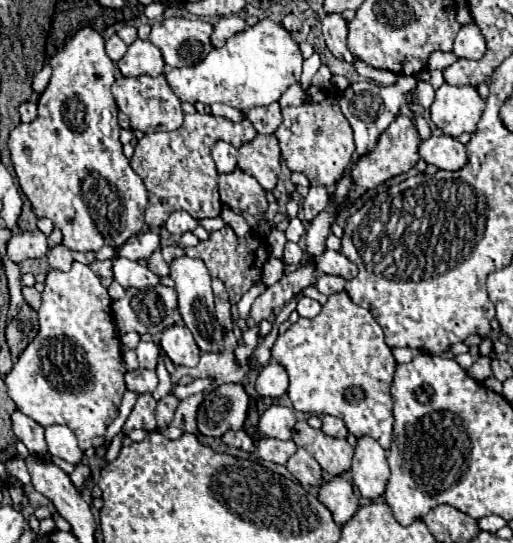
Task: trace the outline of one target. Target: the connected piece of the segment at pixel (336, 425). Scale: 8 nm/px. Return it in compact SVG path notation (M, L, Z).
M324 415L322 417L322 431L330 437L348 437L348 431L344 427L344 423L338 419L338 417L332 417L332 415Z

